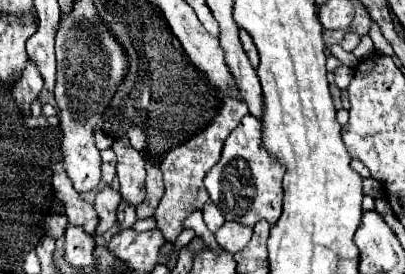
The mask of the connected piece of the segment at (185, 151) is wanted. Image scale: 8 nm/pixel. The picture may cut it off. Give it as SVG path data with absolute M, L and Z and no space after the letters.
M223 98L219 110L219 114L215 114L215 118L207 124L207 128L203 128L203 132L195 134L193 138L187 140L179 146L175 146L171 152L167 152L163 156L161 162L161 170L163 170L163 180L165 180L165 194L159 202L159 208L155 212L155 220L157 220L157 228L161 230L165 242L175 242L175 238L181 234L181 222L193 212L193 210L201 210L205 206L205 202L209 200L207 190L203 186L203 178L209 172L211 166L215 166L219 162L221 156L221 148L225 138L231 134L231 130L237 128L239 120L249 112L245 102L237 100L237 98Z

